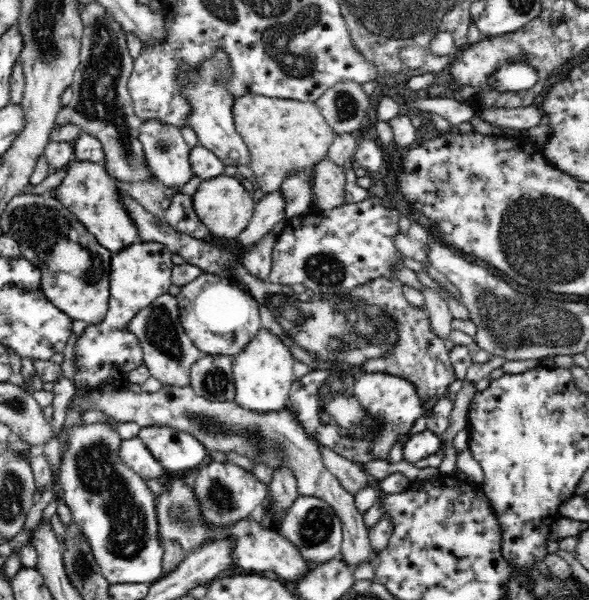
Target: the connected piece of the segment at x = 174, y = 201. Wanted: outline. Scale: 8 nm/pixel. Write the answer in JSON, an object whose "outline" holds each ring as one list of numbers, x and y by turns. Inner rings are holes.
{"outline":[[176,193,172,197,169,208,165,210,164,222,175,231,202,241,205,236,211,234,197,217,192,196,189,194]]}

